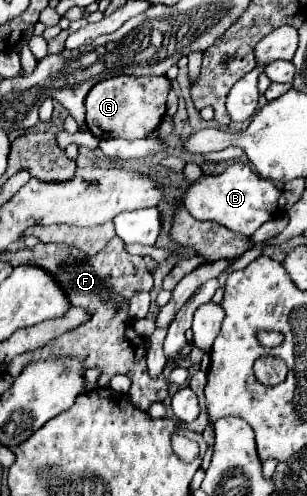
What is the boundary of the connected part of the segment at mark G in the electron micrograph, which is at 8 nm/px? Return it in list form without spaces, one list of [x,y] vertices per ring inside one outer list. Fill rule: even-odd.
[[[114,76],[86,96],[86,126],[96,138],[148,138],[166,114],[170,80],[166,76]]]

